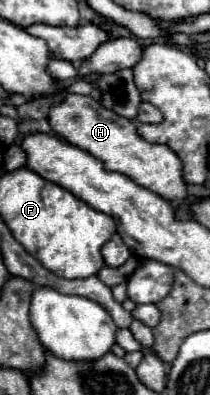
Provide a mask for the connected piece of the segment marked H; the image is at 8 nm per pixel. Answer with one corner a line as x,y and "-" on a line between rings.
67,93
63,105
51,107
49,123
53,131
61,133
71,145
91,153
95,159
101,159
101,163
105,163
109,171
121,171
123,175
129,175
129,179
133,179
135,183
141,183
141,187
157,191
157,195
169,199
175,209
181,207
181,203
189,197
187,183
181,175
181,159
177,159
177,155
165,145
145,143
145,139
137,135
137,127
131,119
125,119
115,111
101,107
101,103
93,97

